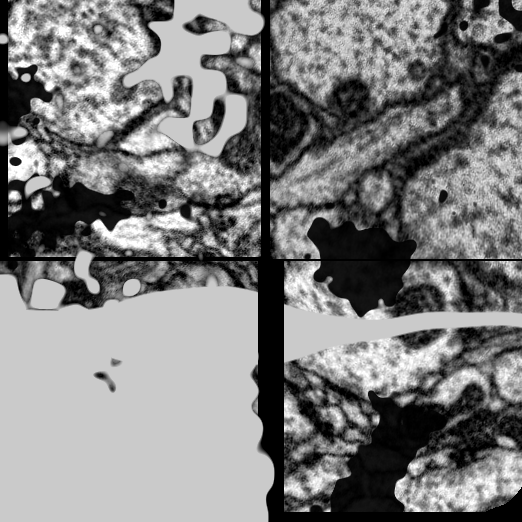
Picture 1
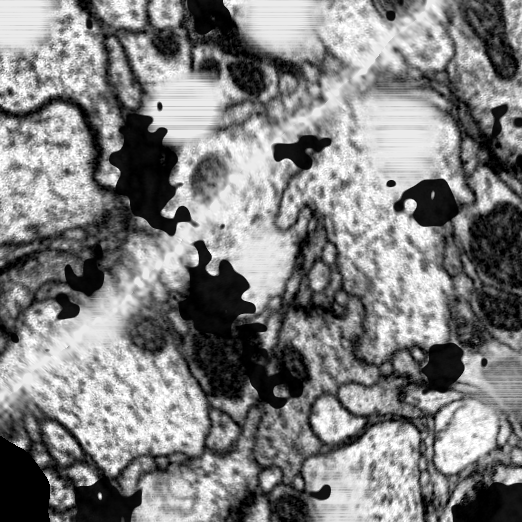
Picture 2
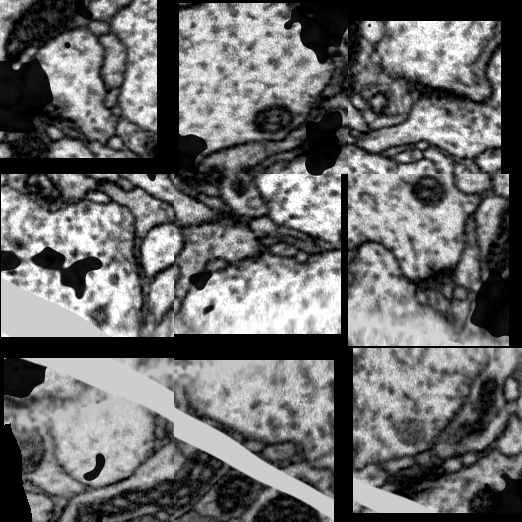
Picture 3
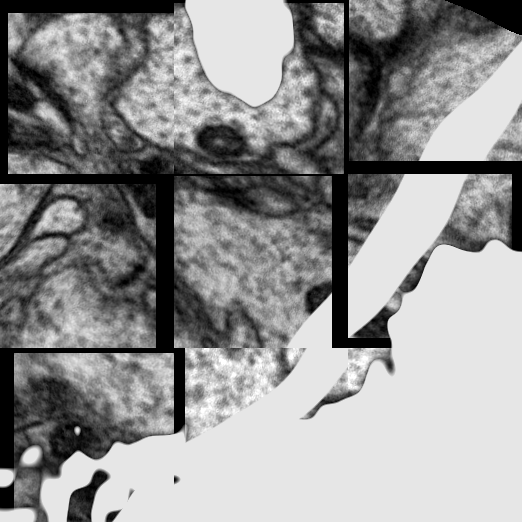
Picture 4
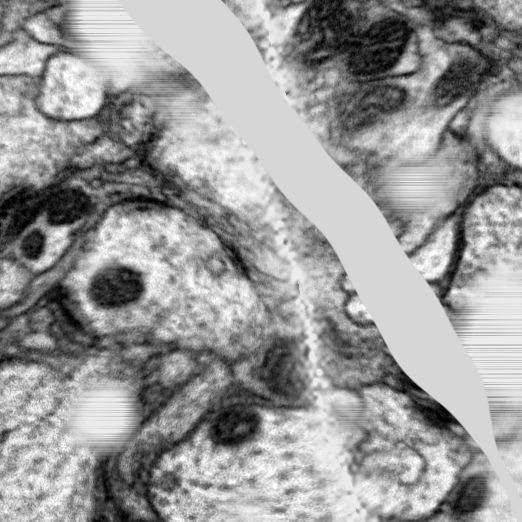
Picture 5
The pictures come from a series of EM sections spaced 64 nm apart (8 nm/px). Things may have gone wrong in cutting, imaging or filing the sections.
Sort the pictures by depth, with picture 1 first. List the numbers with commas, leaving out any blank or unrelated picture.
1, 5, 2, 4, 3

